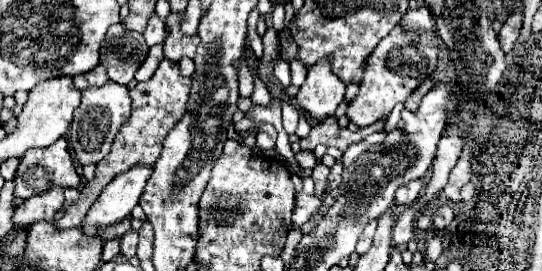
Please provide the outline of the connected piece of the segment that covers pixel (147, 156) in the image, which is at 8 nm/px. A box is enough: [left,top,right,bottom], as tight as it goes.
[56,58,192,228]

